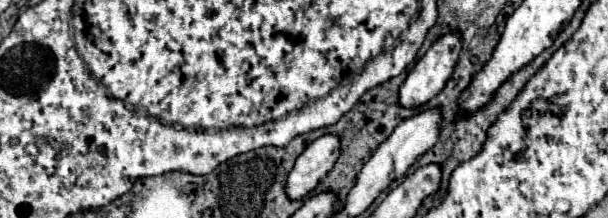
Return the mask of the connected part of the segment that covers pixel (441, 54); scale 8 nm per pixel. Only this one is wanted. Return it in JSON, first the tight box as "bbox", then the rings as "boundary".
{"bbox":[400,34,462,108],"boundary":[[[462,34],[440,36],[430,50],[414,64],[400,88],[400,104],[404,108],[420,106],[432,100],[450,78],[458,54],[462,50]]]}

